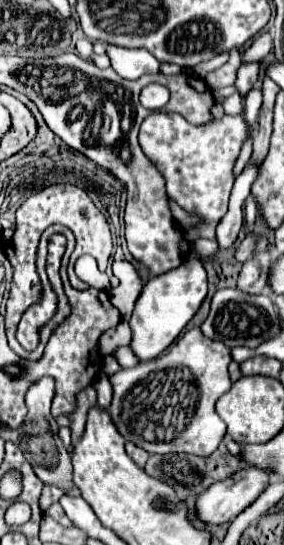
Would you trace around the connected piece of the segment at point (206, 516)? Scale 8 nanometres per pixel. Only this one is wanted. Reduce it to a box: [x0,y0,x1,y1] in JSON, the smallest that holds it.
[196,467,268,525]

